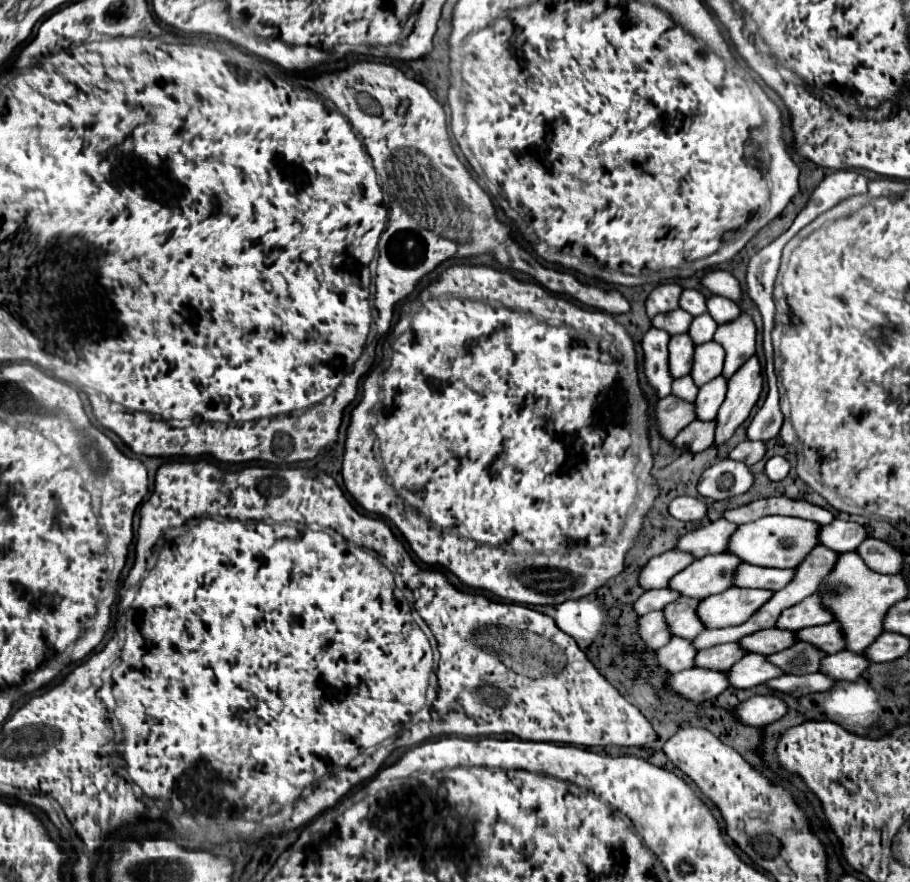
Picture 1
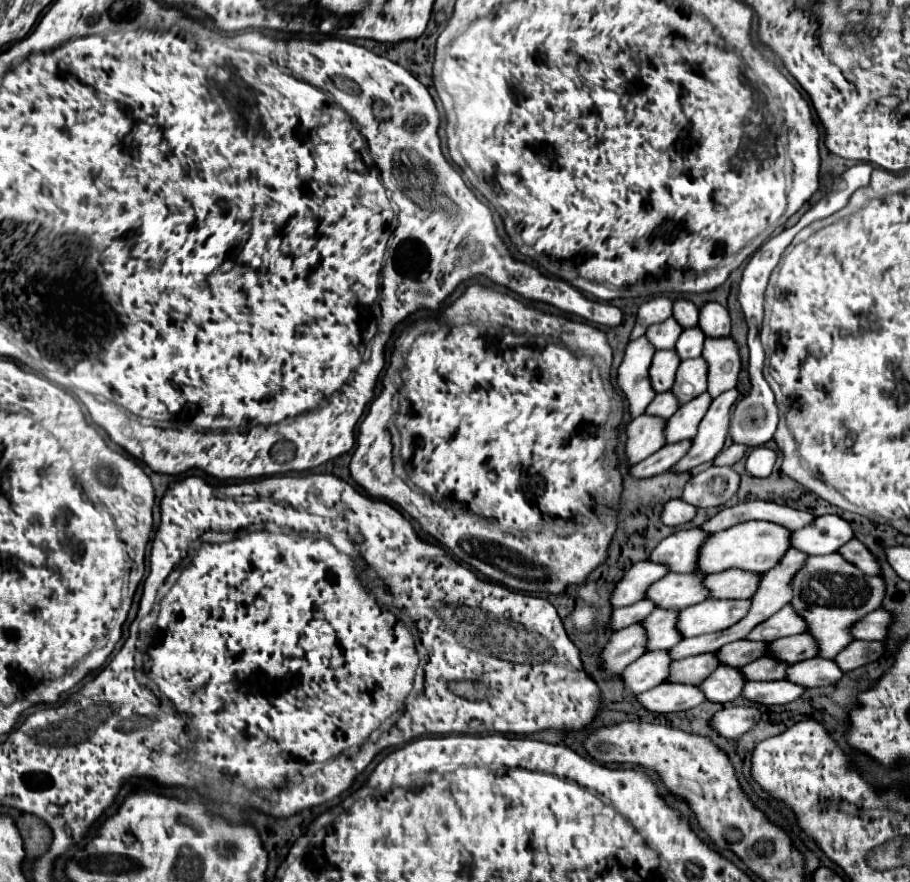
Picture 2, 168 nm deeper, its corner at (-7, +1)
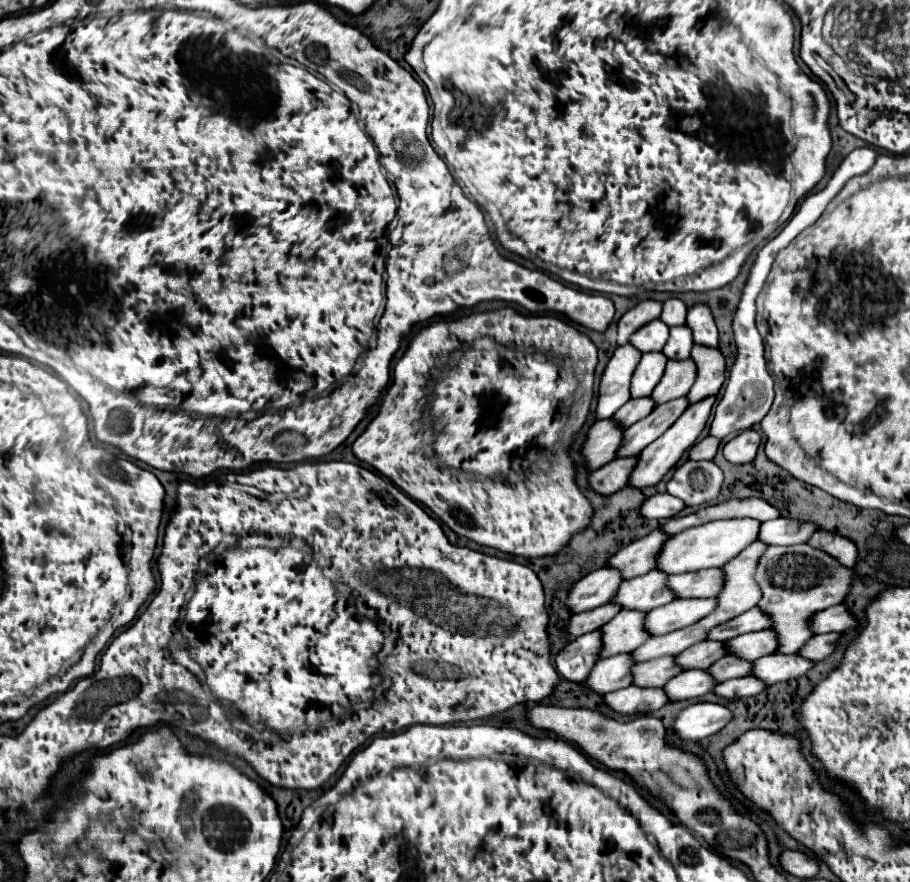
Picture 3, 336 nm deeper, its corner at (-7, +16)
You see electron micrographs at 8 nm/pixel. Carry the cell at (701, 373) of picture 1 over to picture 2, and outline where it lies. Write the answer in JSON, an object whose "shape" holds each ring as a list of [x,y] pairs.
{"shape":[[[703,357],[683,361],[677,369],[677,379],[673,385],[673,393],[677,395],[677,399],[681,399],[681,403],[687,403],[697,395],[705,393],[707,373],[709,373],[709,365],[705,363]]]}

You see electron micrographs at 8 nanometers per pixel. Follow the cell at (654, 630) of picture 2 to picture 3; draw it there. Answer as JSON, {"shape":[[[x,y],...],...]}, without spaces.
{"shape":[[[619,612],[613,620],[603,624],[599,658],[603,660],[623,652],[633,652],[633,648],[641,646],[647,640],[641,628],[643,618],[645,614],[641,612]]]}

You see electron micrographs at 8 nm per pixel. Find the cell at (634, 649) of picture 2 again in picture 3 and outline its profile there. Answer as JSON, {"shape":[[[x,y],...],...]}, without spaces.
{"shape":[[[589,632],[579,636],[577,640],[569,642],[557,656],[555,656],[555,670],[567,682],[583,682],[589,674],[589,668],[597,662],[597,652],[601,650],[601,634]]]}

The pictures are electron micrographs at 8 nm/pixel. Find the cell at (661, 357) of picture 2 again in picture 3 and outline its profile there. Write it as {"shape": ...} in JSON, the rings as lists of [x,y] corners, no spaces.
{"shape":[[[661,352],[643,354],[641,362],[635,368],[633,380],[631,380],[631,398],[645,398],[651,396],[653,388],[659,384],[663,370],[665,370],[665,356]]]}

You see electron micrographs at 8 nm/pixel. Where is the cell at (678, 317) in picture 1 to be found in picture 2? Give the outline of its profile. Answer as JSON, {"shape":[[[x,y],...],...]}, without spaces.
{"shape":[[[667,319],[665,323],[655,323],[647,329],[647,339],[657,347],[657,349],[673,349],[683,327],[675,319]]]}

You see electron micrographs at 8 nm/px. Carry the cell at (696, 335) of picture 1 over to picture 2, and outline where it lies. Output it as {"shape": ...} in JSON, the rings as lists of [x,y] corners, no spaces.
{"shape":[[[695,325],[695,327],[689,327],[681,333],[675,349],[677,349],[679,357],[685,361],[691,357],[699,357],[703,351],[703,343],[705,343],[705,333],[701,331],[699,325]]]}

